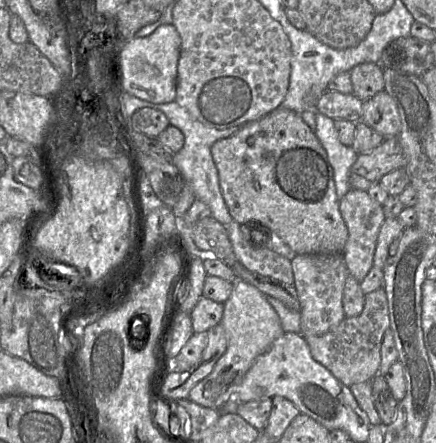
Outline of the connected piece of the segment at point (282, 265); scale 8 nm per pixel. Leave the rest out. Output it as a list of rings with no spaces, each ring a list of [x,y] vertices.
[[[232,221],[227,229],[236,259],[249,271],[267,276],[285,285],[294,285],[291,261],[267,248],[254,248],[244,237],[240,224]]]

